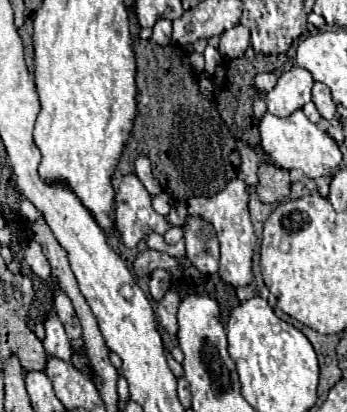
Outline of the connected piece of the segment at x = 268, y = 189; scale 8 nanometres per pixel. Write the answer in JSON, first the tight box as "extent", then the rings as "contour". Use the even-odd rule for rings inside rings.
{"extent":[255,162,291,202],"contour":[[[263,162],[259,164],[257,176],[259,180],[255,184],[255,190],[263,202],[277,202],[289,194],[291,178],[285,168],[279,168],[271,162]]]}

